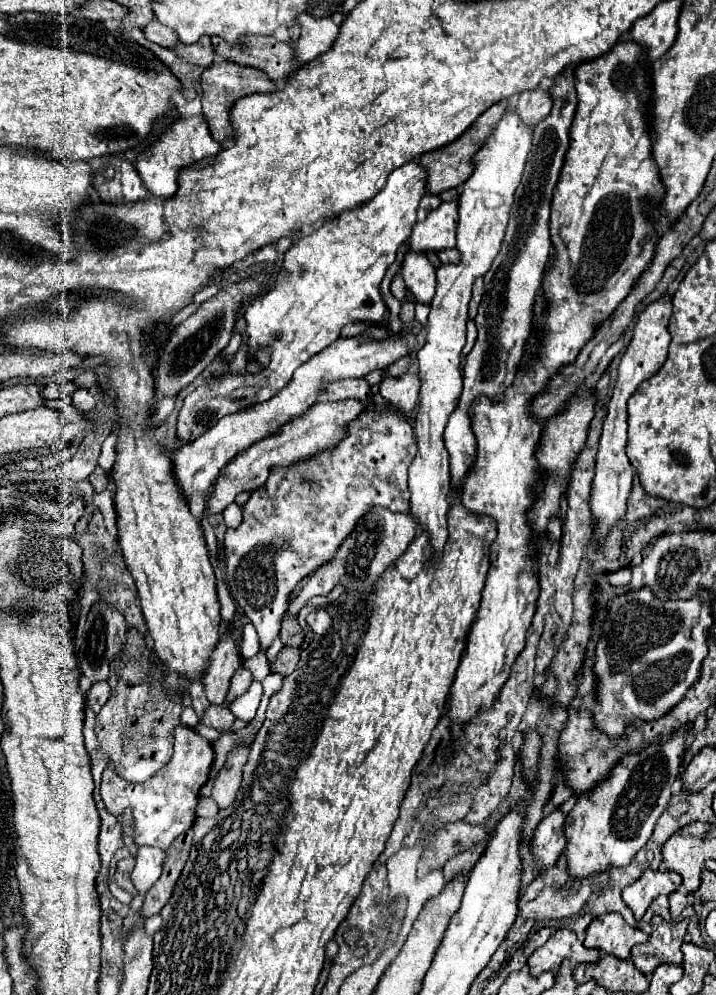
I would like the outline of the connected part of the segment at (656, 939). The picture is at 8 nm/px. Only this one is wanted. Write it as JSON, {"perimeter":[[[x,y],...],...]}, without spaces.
{"perimeter":[[[653,916],[653,931],[645,944],[631,948],[631,960],[637,970],[651,974],[659,964],[681,964],[681,944],[687,934],[687,920],[678,923],[667,923],[661,916]]]}

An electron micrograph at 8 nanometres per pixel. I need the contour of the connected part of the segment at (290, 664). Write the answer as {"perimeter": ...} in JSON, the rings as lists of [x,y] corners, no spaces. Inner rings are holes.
{"perimeter":[[[283,648],[279,652],[277,660],[275,660],[275,672],[283,674],[283,676],[289,676],[295,670],[297,662],[299,662],[299,654],[301,652],[297,648]]]}

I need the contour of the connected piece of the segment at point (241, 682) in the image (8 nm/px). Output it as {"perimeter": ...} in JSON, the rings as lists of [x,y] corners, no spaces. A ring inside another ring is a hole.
{"perimeter":[[[239,668],[239,670],[235,672],[235,676],[233,676],[233,680],[231,680],[231,688],[229,688],[229,694],[227,694],[225,704],[227,704],[227,702],[233,702],[233,700],[239,698],[241,694],[245,694],[245,692],[249,690],[251,682],[253,682],[253,674],[251,674],[247,668]]]}

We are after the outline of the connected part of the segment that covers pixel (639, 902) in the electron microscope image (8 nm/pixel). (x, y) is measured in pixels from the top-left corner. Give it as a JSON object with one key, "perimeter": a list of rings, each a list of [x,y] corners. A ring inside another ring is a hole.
{"perimeter":[[[647,870],[641,878],[637,878],[633,884],[623,888],[623,902],[633,910],[635,918],[641,920],[649,904],[659,894],[671,894],[681,884],[681,876],[673,872],[661,872],[661,870]]]}

